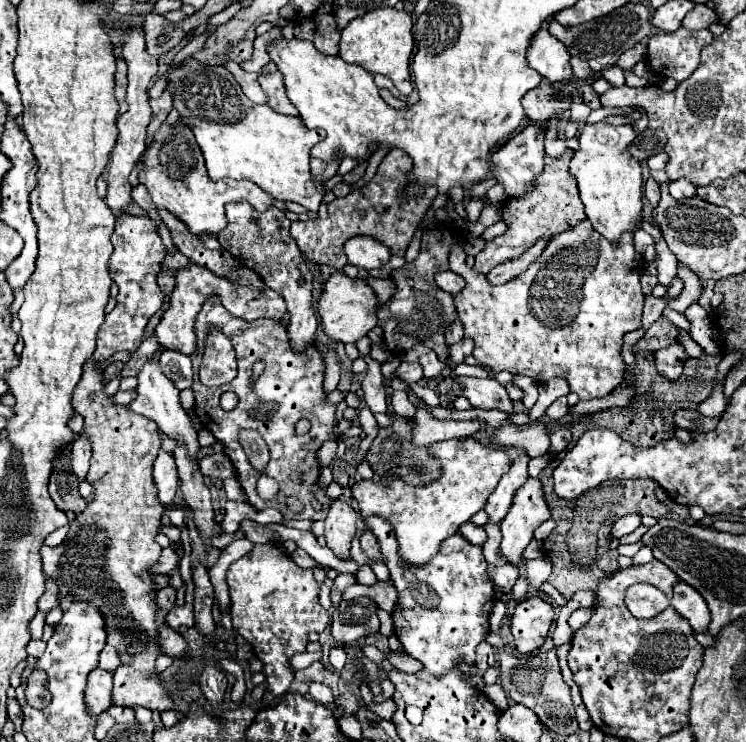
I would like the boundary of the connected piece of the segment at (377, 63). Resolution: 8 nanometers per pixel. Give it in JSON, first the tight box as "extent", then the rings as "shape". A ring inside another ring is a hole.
{"extent":[339,7,413,95],"shape":[[[381,7],[363,17],[357,17],[341,31],[339,55],[343,61],[361,65],[369,73],[381,73],[393,81],[393,85],[403,93],[409,95],[413,91],[409,59],[413,53],[413,19],[405,11],[397,11],[393,7]]]}

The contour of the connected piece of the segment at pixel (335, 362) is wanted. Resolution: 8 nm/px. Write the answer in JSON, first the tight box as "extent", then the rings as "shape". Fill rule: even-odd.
{"extent":[325,347,339,393],"shape":[[[329,347],[329,351],[325,353],[325,391],[331,393],[333,389],[337,389],[337,383],[339,383],[339,357],[337,357],[337,351],[333,347]]]}

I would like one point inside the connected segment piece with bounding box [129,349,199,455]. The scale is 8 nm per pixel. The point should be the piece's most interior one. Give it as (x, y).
(158, 399)

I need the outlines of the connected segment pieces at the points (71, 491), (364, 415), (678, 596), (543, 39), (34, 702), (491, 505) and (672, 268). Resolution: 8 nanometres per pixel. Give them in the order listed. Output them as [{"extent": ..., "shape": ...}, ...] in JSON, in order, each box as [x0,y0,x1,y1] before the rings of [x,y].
[{"extent":[49,445,85,513],"shape":[[[71,445],[63,447],[55,457],[51,479],[49,479],[49,495],[61,511],[81,513],[85,509],[85,501],[79,495],[77,477],[71,469]]]},{"extent":[359,407,377,443],"shape":[[[369,407],[361,409],[359,421],[361,421],[361,427],[363,427],[363,431],[365,431],[365,439],[363,439],[363,441],[369,443],[369,441],[371,441],[371,425],[375,425],[375,429],[377,429],[377,423],[375,423],[375,419],[373,419],[373,415],[371,415],[371,411],[369,411]]]},{"extent":[671,581,709,633],"shape":[[[679,581],[673,589],[673,599],[671,605],[689,621],[689,625],[693,627],[695,633],[703,633],[707,631],[709,625],[709,609],[705,599],[687,583]]]},{"extent":[529,23,573,83],"shape":[[[547,23],[539,29],[535,35],[531,49],[529,49],[529,65],[543,75],[549,83],[561,83],[561,81],[571,81],[573,71],[569,63],[569,53],[565,45],[547,31]]]},{"extent":[25,669,51,709],"shape":[[[35,669],[27,679],[25,697],[27,697],[27,703],[35,709],[43,709],[43,707],[47,707],[47,703],[51,703],[51,693],[49,693],[49,689],[45,689],[43,683],[45,683],[43,669]]]},{"extent":[485,455,529,523],"shape":[[[521,455],[511,463],[511,469],[501,477],[497,489],[491,493],[487,505],[485,505],[485,513],[487,513],[487,523],[501,523],[503,517],[507,515],[509,507],[511,507],[511,499],[515,495],[515,489],[519,485],[523,485],[523,481],[527,479],[527,463],[529,463],[529,455]]]},{"extent":[653,239,677,287],"shape":[[[661,239],[661,241],[655,241],[655,259],[653,259],[653,265],[657,267],[659,271],[659,283],[667,287],[667,283],[671,283],[671,279],[677,275],[677,259],[675,255],[669,251],[667,243]]]}]

